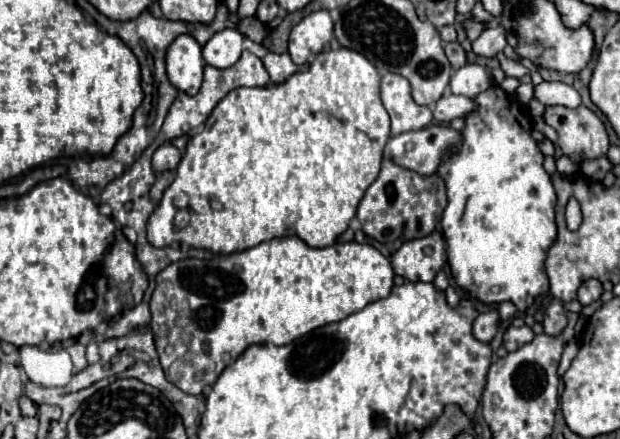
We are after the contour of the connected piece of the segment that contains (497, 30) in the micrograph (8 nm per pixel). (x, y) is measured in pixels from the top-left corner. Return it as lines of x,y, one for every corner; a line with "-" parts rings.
490,26
484,28
484,32
480,34
478,40
472,42
472,48
478,56
488,56
492,58
496,52
502,52
506,46
506,36
504,36
504,26

